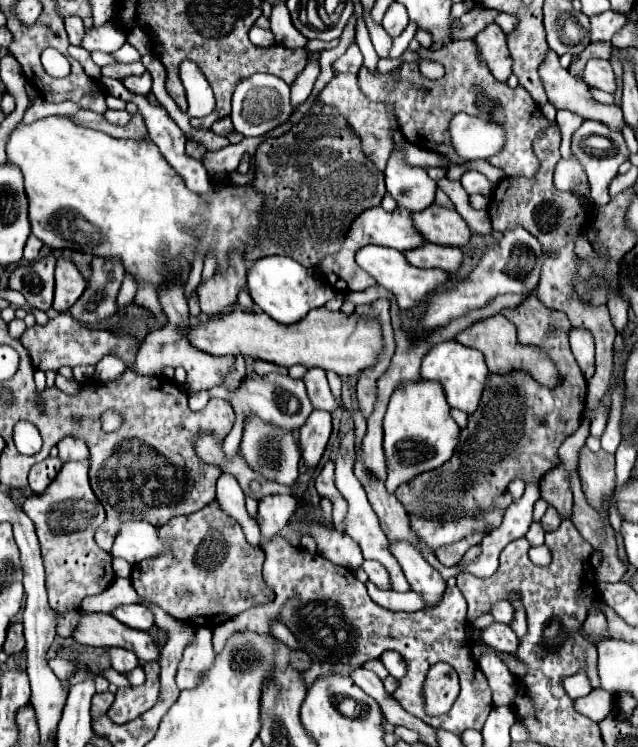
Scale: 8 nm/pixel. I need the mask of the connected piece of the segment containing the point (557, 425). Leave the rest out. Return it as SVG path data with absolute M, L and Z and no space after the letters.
M536 295L528 297L514 311L504 311L504 317L516 325L520 343L538 345L552 357L562 375L562 385L548 389L524 373L490 375L482 393L482 403L478 411L470 415L468 427L462 429L452 459L438 469L416 475L396 491L410 515L434 521L482 515L492 507L496 497L506 493L510 481L522 479L524 483L540 483L540 479L560 463L558 449L564 439L580 427L586 405L586 379L568 345L572 325L566 313L556 311L554 335L550 335L554 311L544 307Z

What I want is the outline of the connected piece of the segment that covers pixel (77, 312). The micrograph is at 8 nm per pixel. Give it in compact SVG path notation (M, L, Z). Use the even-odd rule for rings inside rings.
M92 259L92 277L82 297L70 307L72 317L86 325L96 327L116 313L116 295L124 279L124 267L120 261Z

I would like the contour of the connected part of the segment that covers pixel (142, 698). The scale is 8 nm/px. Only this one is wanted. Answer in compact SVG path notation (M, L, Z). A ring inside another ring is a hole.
M156 661L146 663L144 671L146 671L144 685L118 689L116 699L114 699L112 707L108 709L108 717L116 725L124 725L156 705L156 699L160 693L160 665Z

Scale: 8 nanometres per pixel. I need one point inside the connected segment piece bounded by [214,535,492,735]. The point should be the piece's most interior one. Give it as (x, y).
(328, 610)

